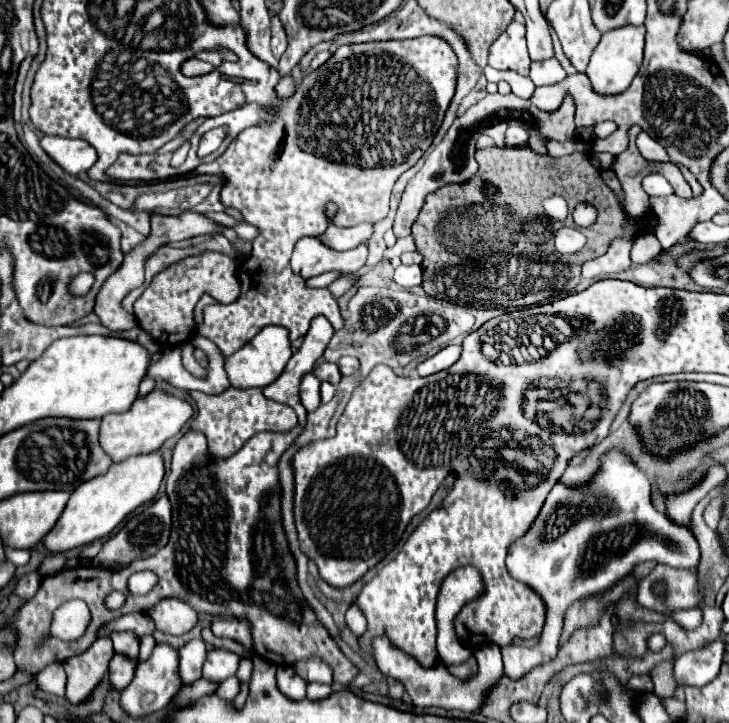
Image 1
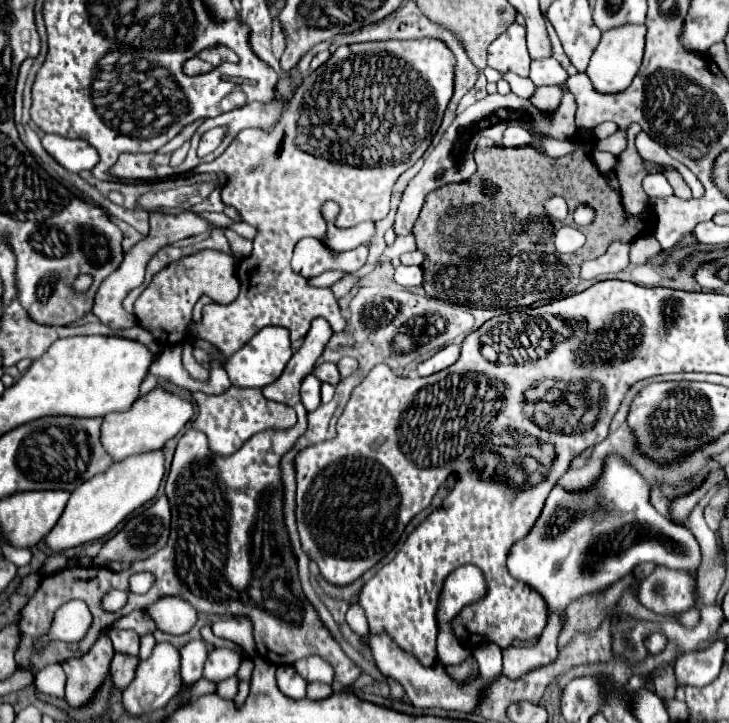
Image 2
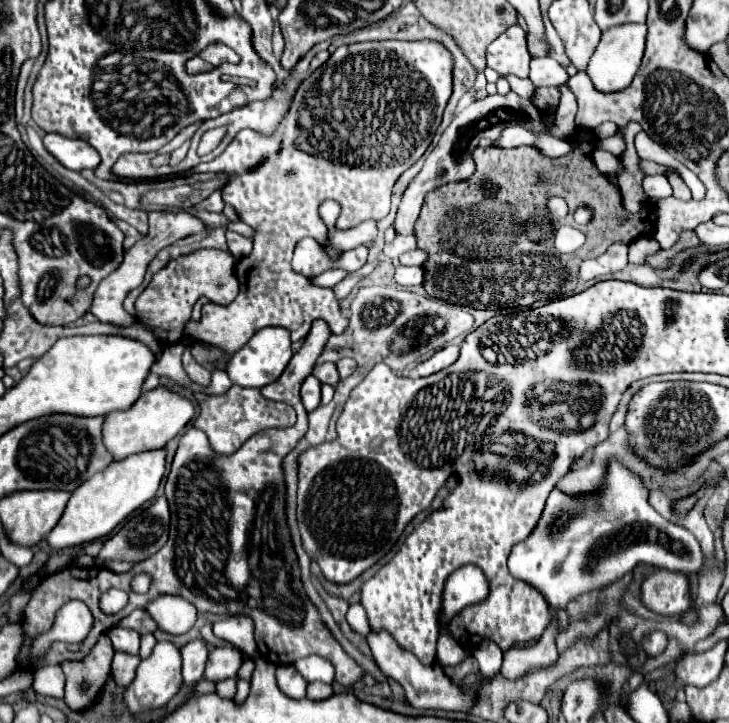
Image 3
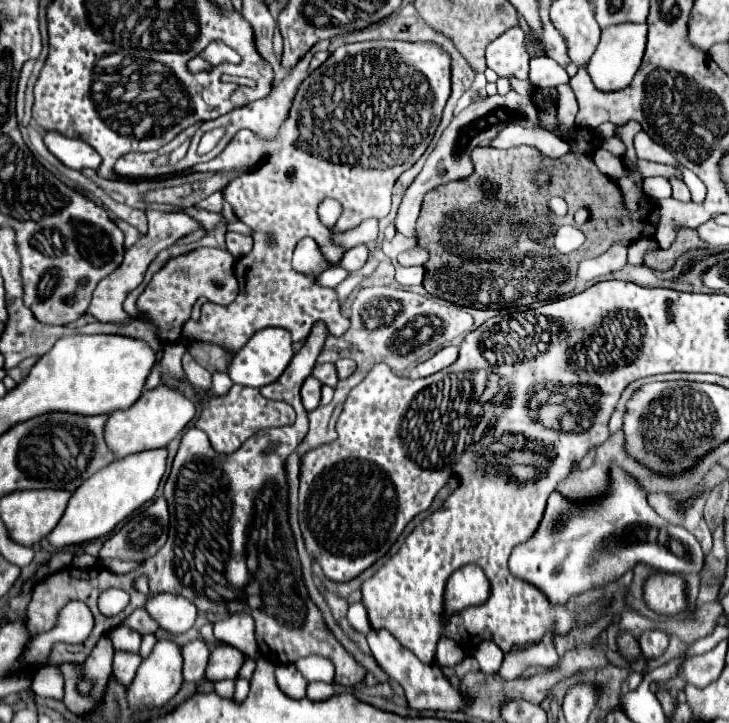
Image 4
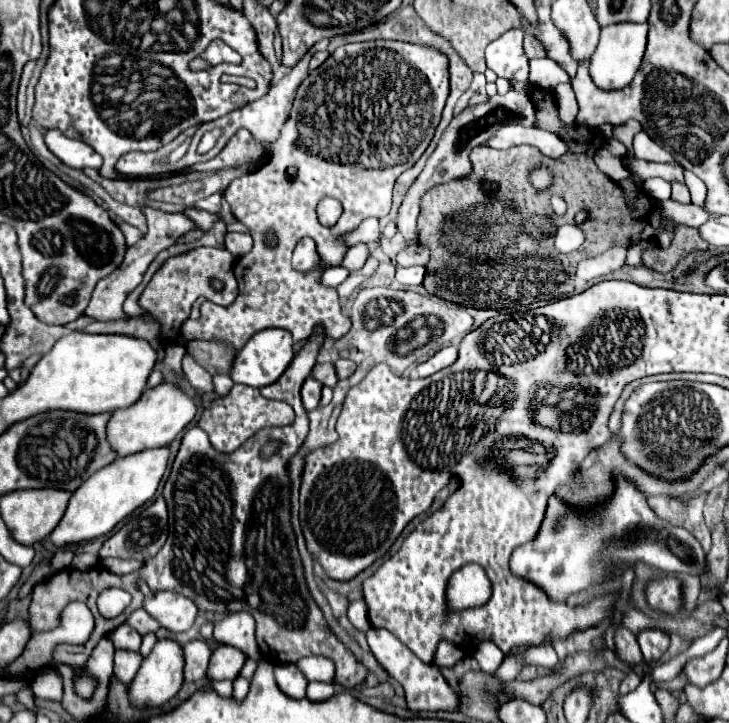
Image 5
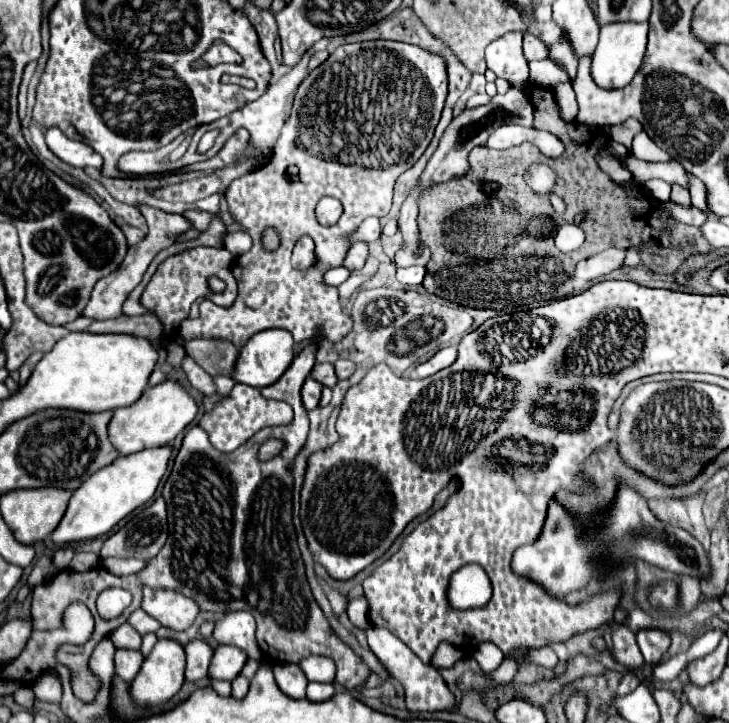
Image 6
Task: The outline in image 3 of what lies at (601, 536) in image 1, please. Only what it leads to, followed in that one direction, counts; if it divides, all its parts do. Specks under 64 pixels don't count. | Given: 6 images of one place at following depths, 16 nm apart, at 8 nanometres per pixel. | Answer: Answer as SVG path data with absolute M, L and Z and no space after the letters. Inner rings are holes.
M610 458L598 490L574 496L560 488L550 492L532 534L512 548L508 570L540 590L552 610L564 610L570 600L616 582L642 562L692 574L702 564L702 552L686 528L668 522L650 506L644 480ZM552 618L550 626L542 634L540 642L536 642L534 646L508 648L504 652L502 676L506 676L508 680L516 680L520 676L524 676L530 668L542 668L542 666L554 664L558 658L558 650L556 650L558 632L560 632L560 628L558 628L556 620Z

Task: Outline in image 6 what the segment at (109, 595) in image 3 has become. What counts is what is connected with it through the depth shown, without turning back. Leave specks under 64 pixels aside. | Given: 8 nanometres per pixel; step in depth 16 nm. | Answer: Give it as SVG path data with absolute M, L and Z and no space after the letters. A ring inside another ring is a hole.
M108 588L98 596L98 612L102 618L114 618L118 614L122 614L122 610L130 604L132 596L130 592L122 590L122 588Z

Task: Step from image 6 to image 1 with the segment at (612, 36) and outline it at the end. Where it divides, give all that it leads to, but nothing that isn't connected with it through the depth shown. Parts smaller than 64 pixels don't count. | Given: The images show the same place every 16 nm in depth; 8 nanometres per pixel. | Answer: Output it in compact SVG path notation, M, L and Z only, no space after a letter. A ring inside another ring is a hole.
M626 26L616 28L614 32L606 32L598 42L598 46L594 48L586 70L592 90L600 96L622 94L642 66L642 50L644 50L644 26Z

